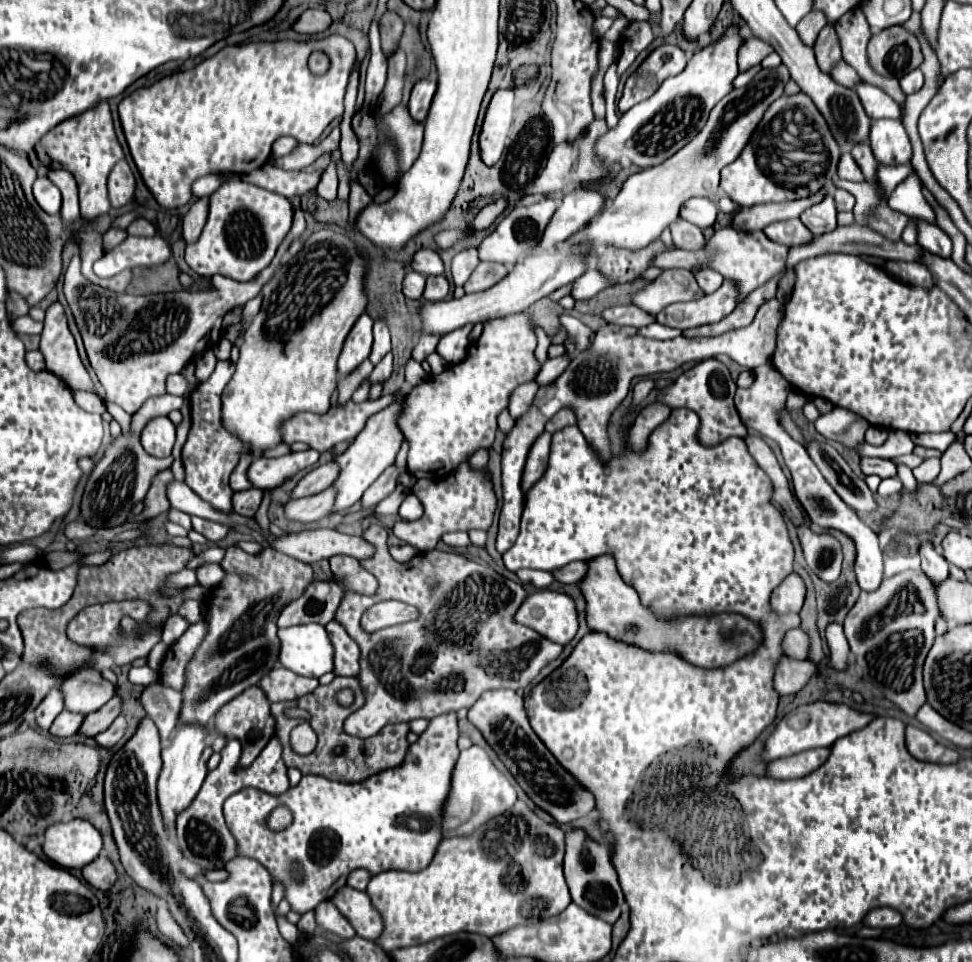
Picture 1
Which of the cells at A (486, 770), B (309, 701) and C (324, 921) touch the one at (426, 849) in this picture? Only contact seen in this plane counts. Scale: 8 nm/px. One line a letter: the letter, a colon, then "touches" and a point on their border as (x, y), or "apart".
A: touches (448, 794)
B: touches (359, 780)
C: touches (321, 902)

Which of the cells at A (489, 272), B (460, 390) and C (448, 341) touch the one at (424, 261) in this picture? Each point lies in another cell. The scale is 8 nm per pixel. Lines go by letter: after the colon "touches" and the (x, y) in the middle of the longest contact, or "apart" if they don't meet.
A: apart
B: apart
C: apart

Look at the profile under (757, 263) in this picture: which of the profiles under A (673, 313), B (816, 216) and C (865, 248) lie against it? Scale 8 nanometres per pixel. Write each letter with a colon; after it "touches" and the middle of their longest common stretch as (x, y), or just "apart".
A: touches (735, 285)
B: apart
C: touches (786, 257)

